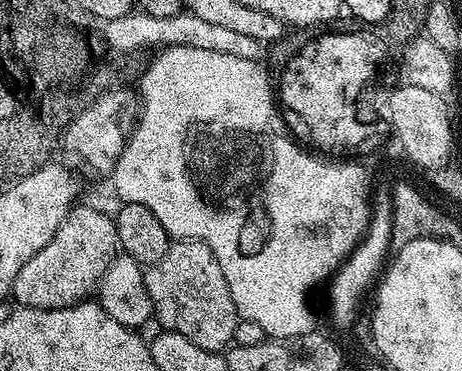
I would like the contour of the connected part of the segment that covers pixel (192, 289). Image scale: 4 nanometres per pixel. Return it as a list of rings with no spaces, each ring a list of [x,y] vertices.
[[[175,239],[168,254],[149,269],[148,283],[154,316],[163,329],[184,334],[209,352],[221,353],[235,343],[240,317],[234,295],[216,254],[204,241]]]

